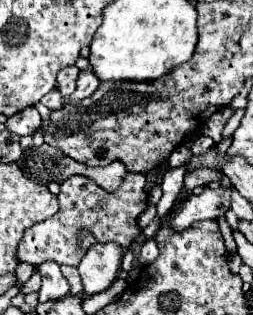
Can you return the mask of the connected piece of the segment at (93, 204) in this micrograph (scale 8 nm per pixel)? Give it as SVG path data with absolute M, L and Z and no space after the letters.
M128 173L128 179L118 187L118 191L108 193L100 191L96 183L90 179L84 179L80 175L68 177L62 185L62 191L58 195L60 209L50 219L38 223L36 227L30 227L22 241L18 243L16 257L22 263L40 265L42 261L56 261L58 265L78 265L86 253L86 249L80 249L80 231L90 231L98 243L114 241L120 247L128 247L136 235L138 235L138 215L148 207L148 193L146 193L146 179L142 173Z

